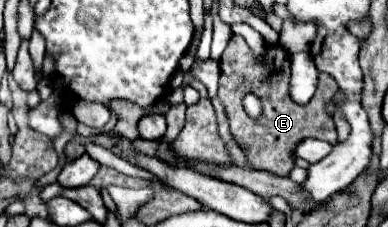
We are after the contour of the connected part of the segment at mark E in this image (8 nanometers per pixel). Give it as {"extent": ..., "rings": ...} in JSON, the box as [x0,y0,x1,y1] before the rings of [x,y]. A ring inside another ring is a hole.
{"extent":[219,36,337,176],"rings":[[[233,36],[219,60],[221,64],[221,78],[219,78],[219,98],[227,110],[227,116],[229,116],[229,126],[231,126],[231,132],[233,136],[237,138],[237,142],[241,146],[247,146],[247,160],[251,162],[253,168],[257,170],[269,170],[277,176],[287,176],[287,170],[293,168],[293,152],[295,152],[295,146],[297,142],[301,142],[303,138],[319,138],[319,140],[325,140],[329,144],[337,144],[337,130],[335,130],[335,124],[333,124],[333,118],[327,114],[327,102],[331,98],[325,98],[325,78],[331,78],[329,74],[325,72],[319,72],[319,78],[317,78],[317,90],[313,94],[313,98],[307,102],[307,104],[297,104],[291,94],[289,94],[289,82],[291,82],[291,68],[289,68],[289,54],[281,48],[281,46],[273,46],[273,48],[267,48],[265,56],[263,58],[255,58],[247,46],[247,42],[243,40],[243,36]],[[245,92],[255,92],[261,102],[263,102],[263,118],[261,122],[255,122],[251,120],[243,106],[241,106],[241,98]]]}

